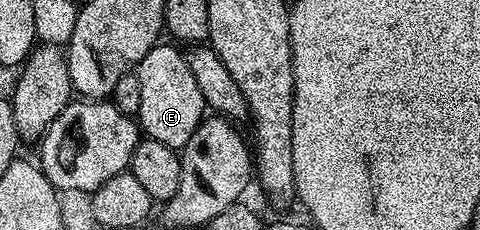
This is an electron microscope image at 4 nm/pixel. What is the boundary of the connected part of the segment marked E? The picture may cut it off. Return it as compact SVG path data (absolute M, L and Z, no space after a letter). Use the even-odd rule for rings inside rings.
M160 42L153 50L149 50L149 54L145 54L145 58L141 58L137 69L141 82L137 123L146 139L181 150L204 121L205 105L201 98L201 86L197 86L197 78L193 78L193 70L189 70L186 55L182 51L179 53L174 43L171 44Z

